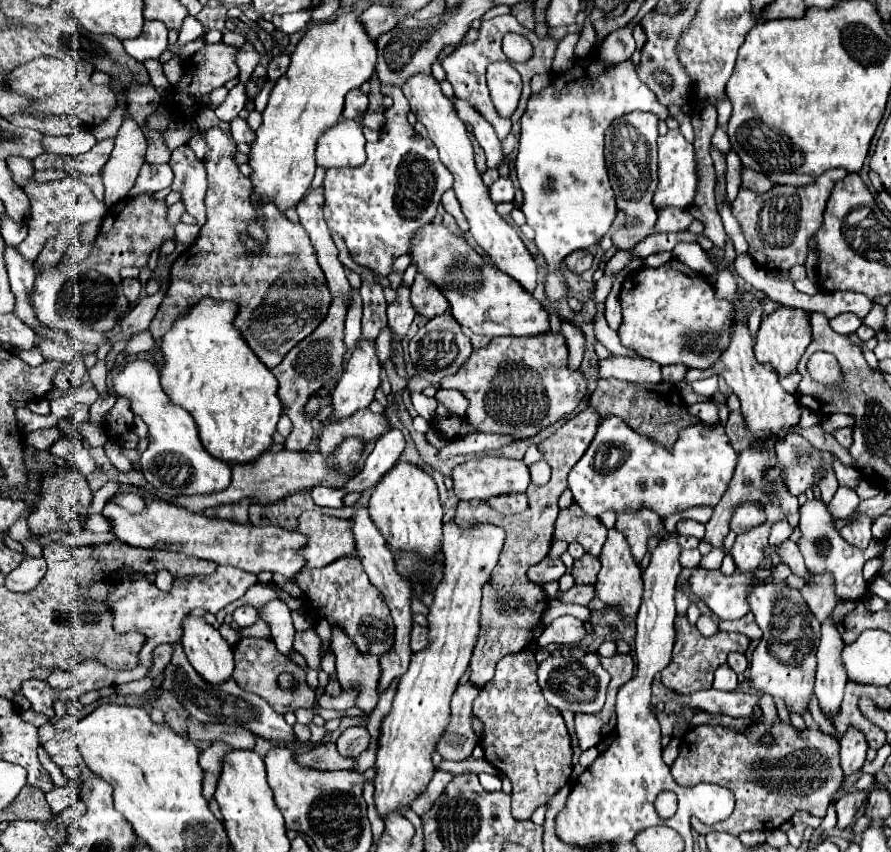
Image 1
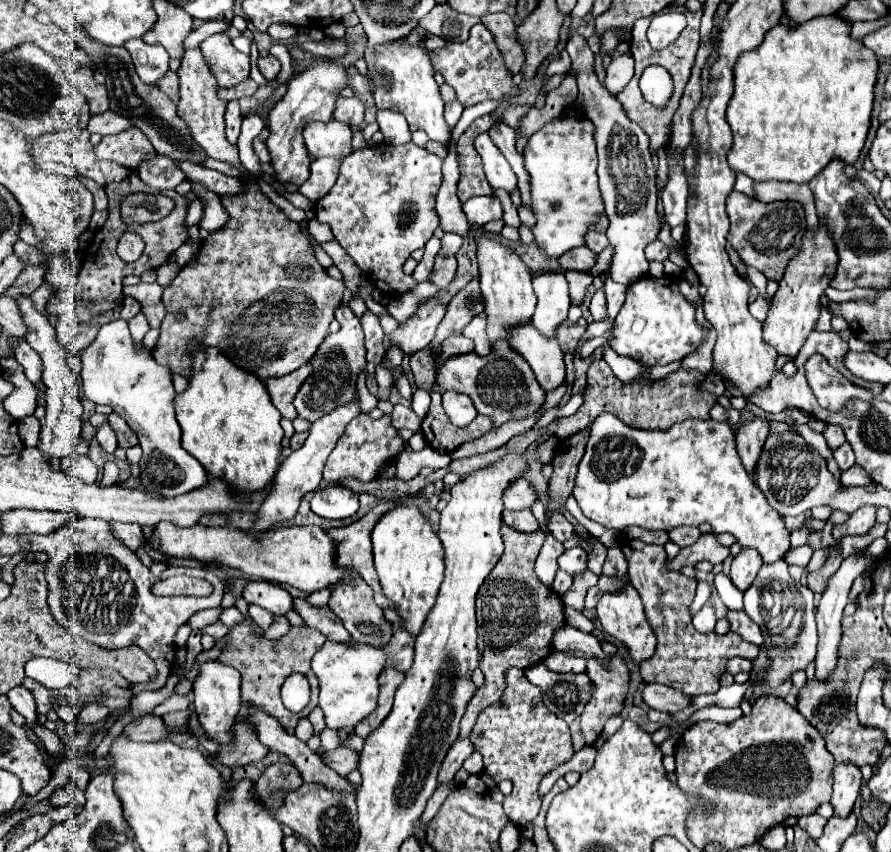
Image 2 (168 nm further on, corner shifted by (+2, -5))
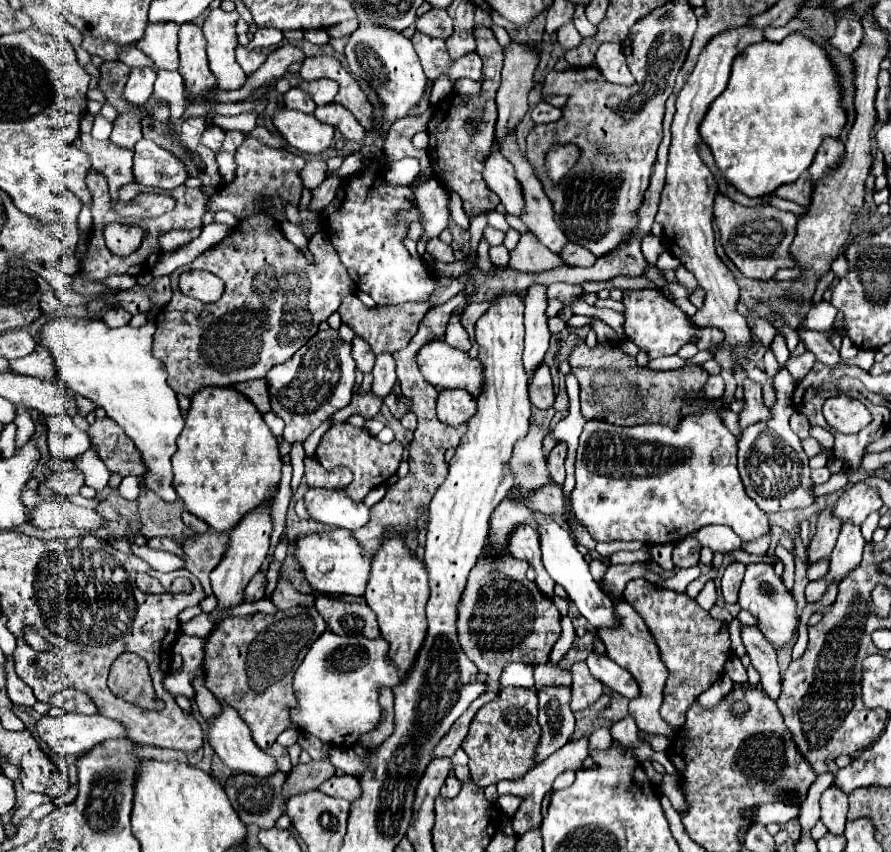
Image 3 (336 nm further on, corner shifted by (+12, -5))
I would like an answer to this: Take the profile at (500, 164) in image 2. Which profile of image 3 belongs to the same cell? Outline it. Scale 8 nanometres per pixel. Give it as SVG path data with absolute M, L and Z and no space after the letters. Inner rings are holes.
M492 152L490 160L486 160L484 176L486 176L488 188L498 194L506 212L512 216L522 216L524 214L524 194L516 178L514 166L502 154Z

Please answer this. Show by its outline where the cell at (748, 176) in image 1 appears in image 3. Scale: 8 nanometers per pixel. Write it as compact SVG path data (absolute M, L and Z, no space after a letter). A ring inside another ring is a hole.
M806 170L794 184L784 184L782 188L778 188L776 194L780 198L786 198L786 200L792 200L792 202L806 206L812 202L812 192L814 192L814 182L810 180L810 174Z

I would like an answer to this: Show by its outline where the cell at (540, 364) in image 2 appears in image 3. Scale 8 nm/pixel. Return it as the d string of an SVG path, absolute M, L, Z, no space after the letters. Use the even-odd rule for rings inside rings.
M546 364L534 372L534 380L530 382L530 402L542 410L548 410L554 406L554 388L552 388L552 378L550 370Z

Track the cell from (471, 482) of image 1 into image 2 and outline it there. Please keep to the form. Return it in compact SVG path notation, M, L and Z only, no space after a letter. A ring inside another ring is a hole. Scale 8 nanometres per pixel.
M516 478L508 484L508 488L502 494L502 502L508 510L524 510L530 508L532 502L536 500L536 492L534 488L524 480L524 478Z

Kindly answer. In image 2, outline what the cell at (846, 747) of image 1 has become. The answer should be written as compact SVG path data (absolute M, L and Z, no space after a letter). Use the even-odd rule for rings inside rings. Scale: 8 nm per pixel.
M852 762L834 764L834 792L830 804L834 806L834 814L848 816L854 808L854 802L860 794L862 774L860 768Z

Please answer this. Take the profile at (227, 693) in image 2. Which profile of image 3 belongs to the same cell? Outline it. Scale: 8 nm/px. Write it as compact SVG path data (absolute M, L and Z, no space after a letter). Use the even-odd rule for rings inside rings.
M222 704L222 714L210 722L210 744L212 744L214 752L220 756L220 760L236 772L258 776L258 778L268 778L278 772L274 758L270 754L262 752L256 746L256 742L252 740L252 734L250 734L250 728L246 726L246 722L238 714L234 714L232 708L224 708L224 704Z

